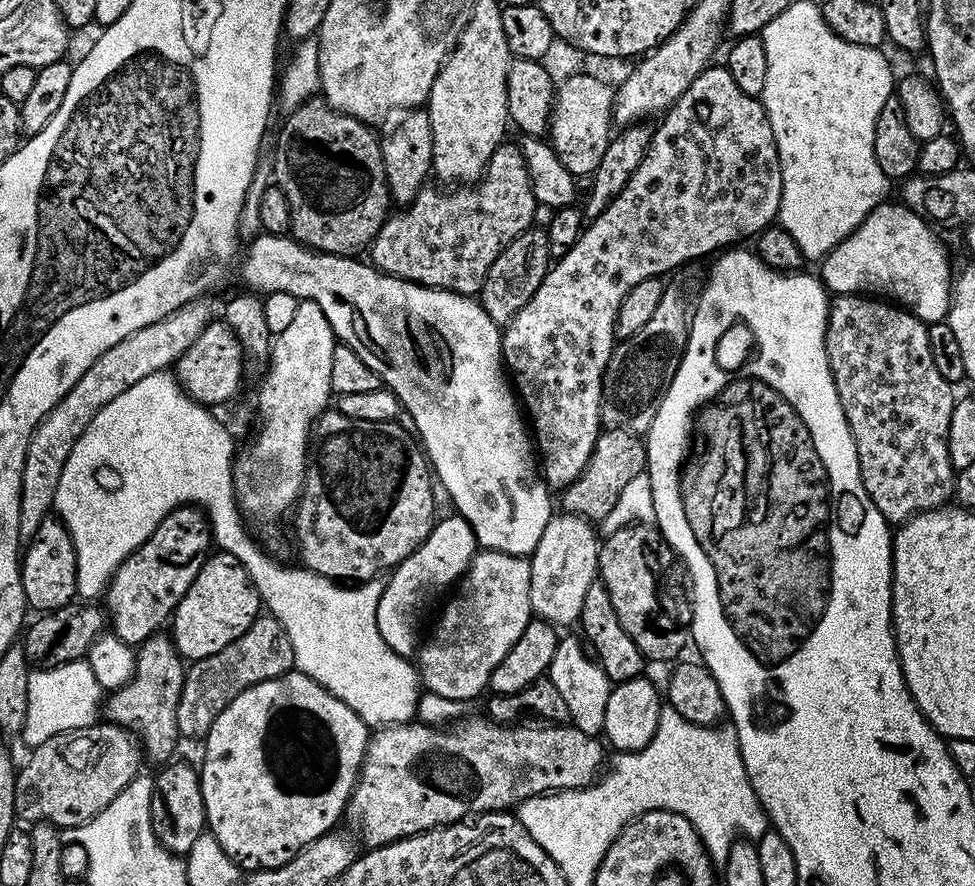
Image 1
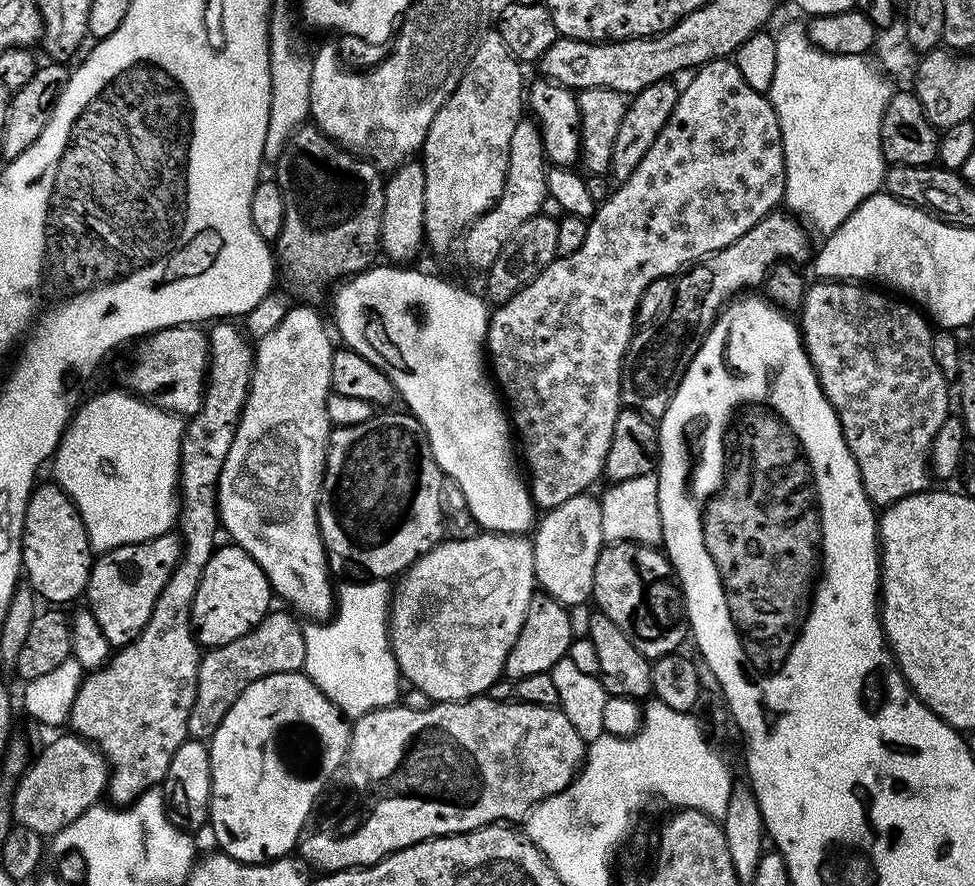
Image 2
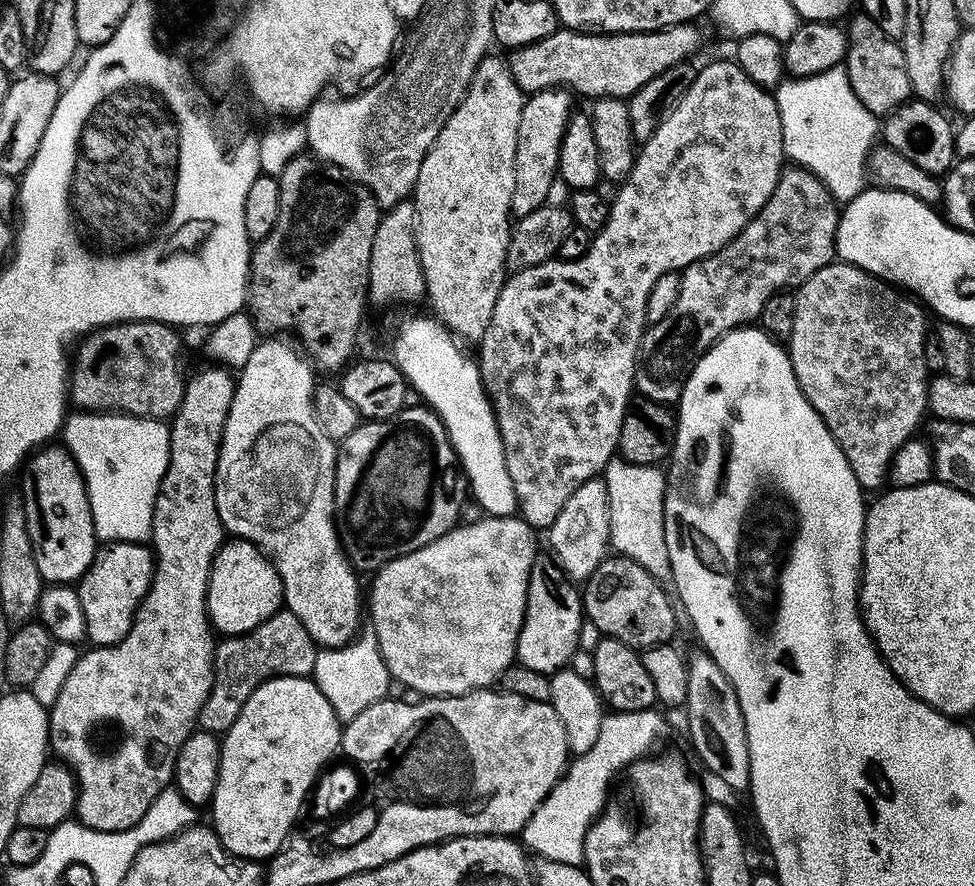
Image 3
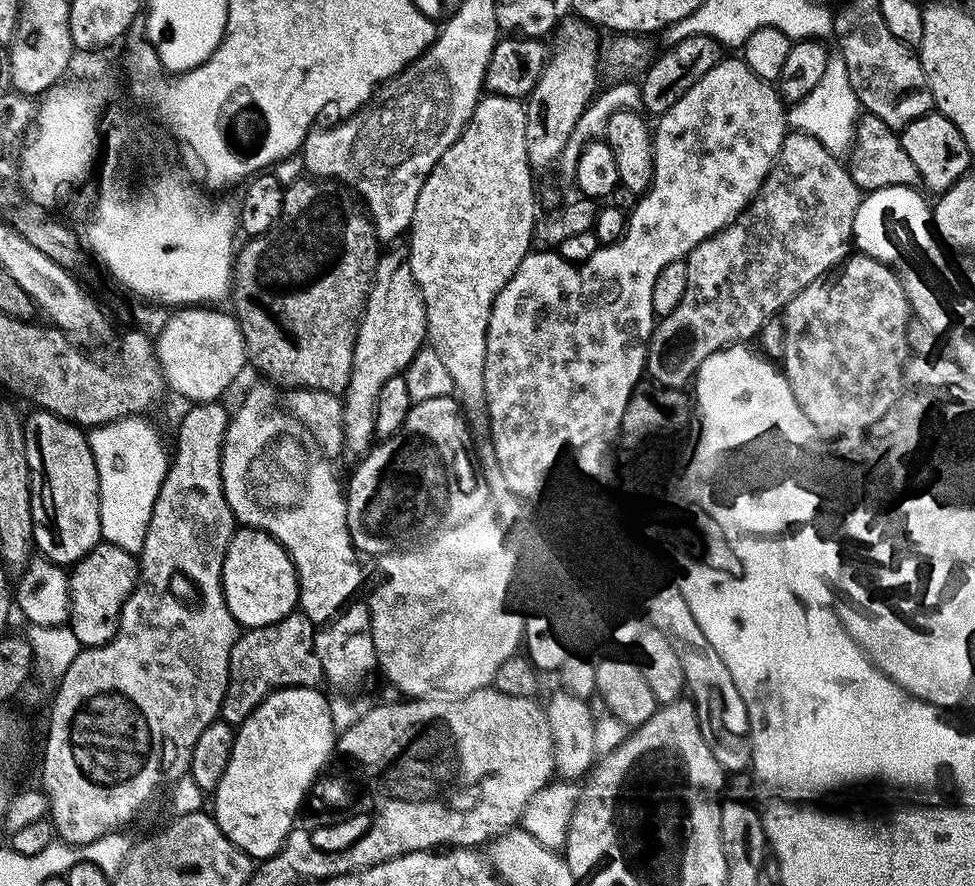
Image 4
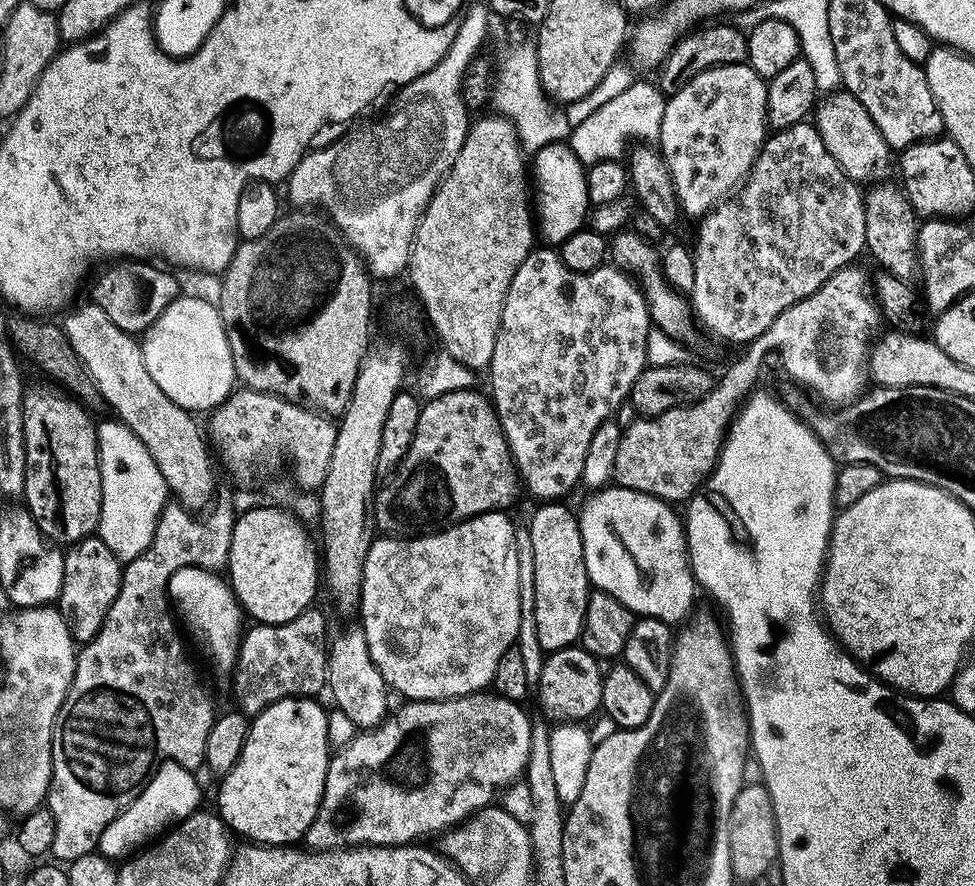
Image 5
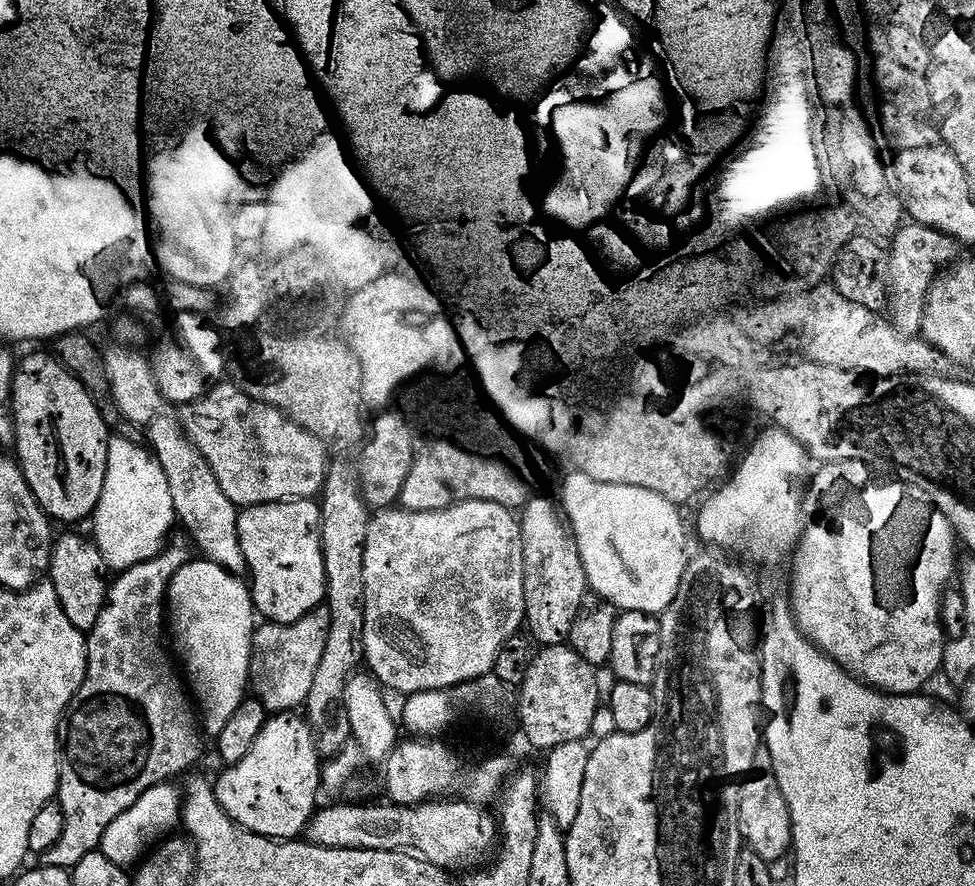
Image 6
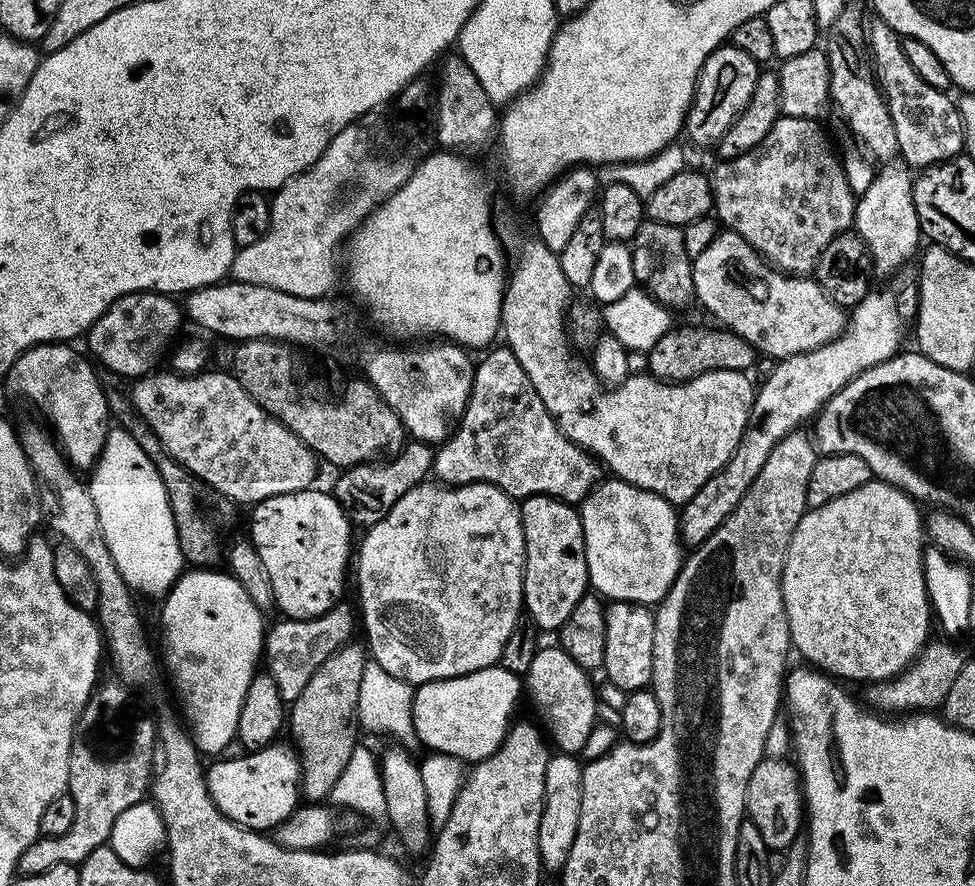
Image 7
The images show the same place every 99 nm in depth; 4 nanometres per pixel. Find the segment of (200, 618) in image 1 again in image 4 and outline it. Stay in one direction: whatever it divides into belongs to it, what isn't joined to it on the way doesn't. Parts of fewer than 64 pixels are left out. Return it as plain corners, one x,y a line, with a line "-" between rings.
237,527
226,550
222,570
224,601
241,629
270,626
297,611
299,576
290,554
262,529

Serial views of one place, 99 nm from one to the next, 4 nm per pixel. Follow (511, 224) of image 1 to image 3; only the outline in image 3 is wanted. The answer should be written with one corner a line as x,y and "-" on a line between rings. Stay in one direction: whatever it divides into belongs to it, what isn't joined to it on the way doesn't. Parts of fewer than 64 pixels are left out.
549,90
547,92
533,92
524,101
522,122
518,122
518,146
516,147
516,185
512,195
512,210
517,217
530,214
534,210
544,207
548,196
552,192
552,183
557,183
560,167
560,147
562,138
566,134
568,119
574,115
572,108
574,96
568,90

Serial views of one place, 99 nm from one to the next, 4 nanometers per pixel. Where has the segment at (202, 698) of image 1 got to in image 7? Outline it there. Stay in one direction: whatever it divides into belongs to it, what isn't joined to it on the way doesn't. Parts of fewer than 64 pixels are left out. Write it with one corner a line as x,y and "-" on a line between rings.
341,602
326,614
309,620
282,618
273,628
271,625
267,629
262,660
266,665
266,671
274,678
278,694
282,694
284,701
296,700
298,694
302,694
306,682
310,682
314,670
318,670
318,666
322,666
322,662
330,658
330,654
334,654
343,644
353,639
352,631
355,628
357,631
358,620
354,612
352,617
352,612
346,605
347,603

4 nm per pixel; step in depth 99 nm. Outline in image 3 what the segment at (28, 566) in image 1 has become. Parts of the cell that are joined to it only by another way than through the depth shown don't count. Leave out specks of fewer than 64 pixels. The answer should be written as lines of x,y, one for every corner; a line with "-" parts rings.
44,446
27,461
28,477
24,480
24,513
30,530
30,542
34,546
34,562
38,562
38,574
44,579
45,585
75,585
86,574
86,570
94,562
98,551
98,537
94,518
90,510
90,498
86,490
84,475
74,462
68,449
63,446

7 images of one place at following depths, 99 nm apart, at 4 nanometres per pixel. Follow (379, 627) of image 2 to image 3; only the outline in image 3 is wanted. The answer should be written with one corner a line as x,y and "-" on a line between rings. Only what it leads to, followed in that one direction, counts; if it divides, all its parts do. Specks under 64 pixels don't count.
361,635
343,648
325,648
317,651
316,665
312,671
316,684
326,694
326,702
336,711
341,721
353,720
366,706
385,699
389,695
390,677
382,662
376,637

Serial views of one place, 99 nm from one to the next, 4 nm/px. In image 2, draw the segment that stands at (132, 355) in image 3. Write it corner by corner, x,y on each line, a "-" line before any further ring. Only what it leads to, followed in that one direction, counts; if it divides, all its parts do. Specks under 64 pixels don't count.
179,324
176,328
160,328
139,341
140,349
124,376
123,387
181,418
191,418
204,405
204,386
208,379
208,334
203,327

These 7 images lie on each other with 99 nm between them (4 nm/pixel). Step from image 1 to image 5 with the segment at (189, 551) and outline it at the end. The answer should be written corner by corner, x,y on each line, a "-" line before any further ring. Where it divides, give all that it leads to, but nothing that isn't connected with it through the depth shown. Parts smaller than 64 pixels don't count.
90,535
64,552
58,607
77,645
88,644
100,633
110,606
114,606
114,598
118,598
123,573
124,564
114,554
114,550
110,550
110,546
100,540
99,535

